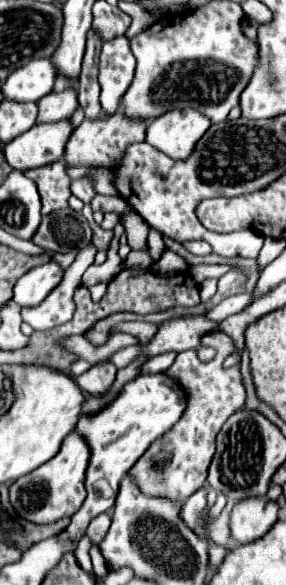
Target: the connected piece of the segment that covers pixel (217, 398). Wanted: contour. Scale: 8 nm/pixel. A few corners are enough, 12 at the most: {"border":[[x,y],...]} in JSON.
{"border":[[233,343],[181,351],[165,371],[181,419],[127,473],[147,497],[185,501],[207,479],[215,435],[245,403]]}

